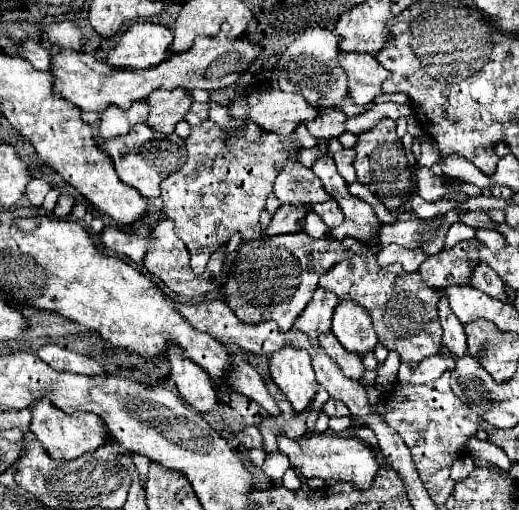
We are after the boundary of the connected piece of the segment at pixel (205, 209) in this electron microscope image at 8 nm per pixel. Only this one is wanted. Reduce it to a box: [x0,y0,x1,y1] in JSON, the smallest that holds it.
[161,120,301,274]

